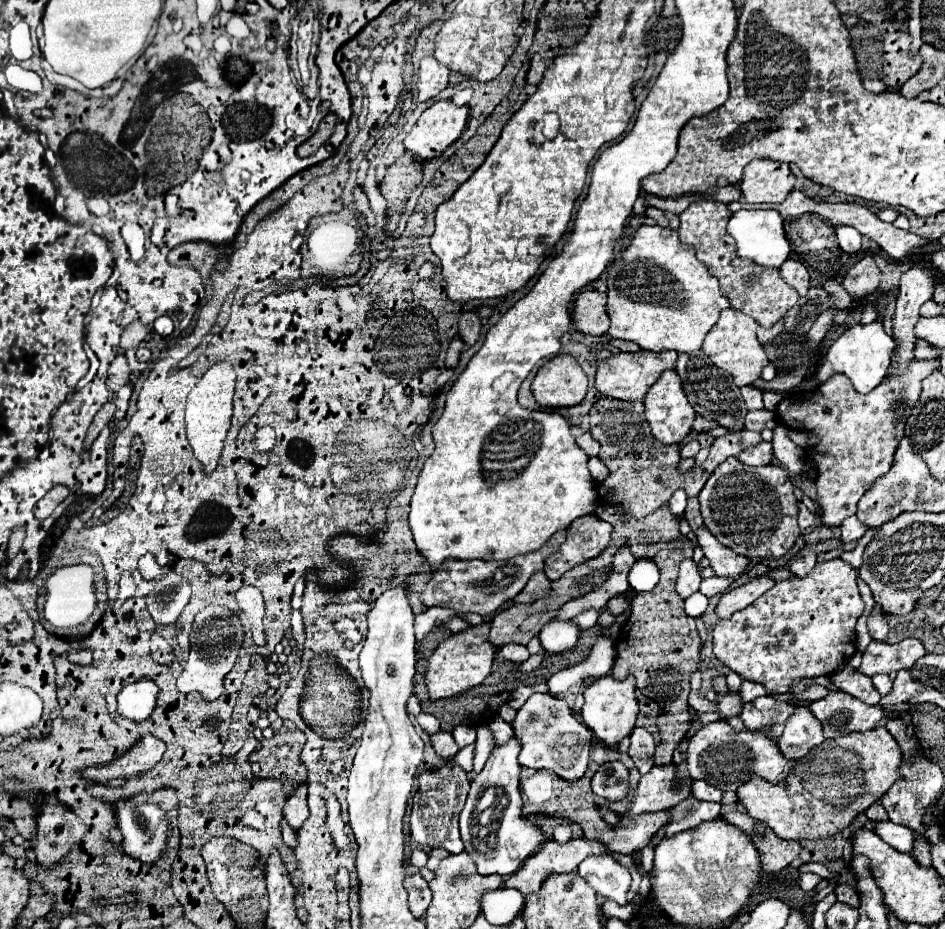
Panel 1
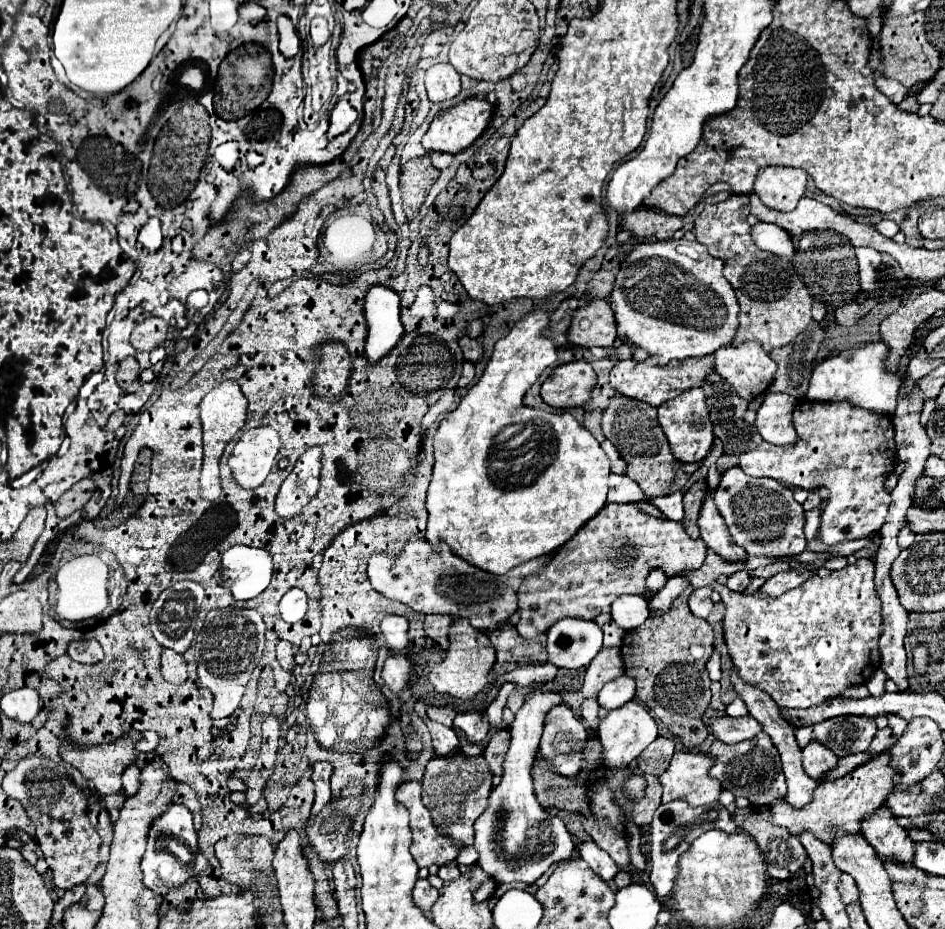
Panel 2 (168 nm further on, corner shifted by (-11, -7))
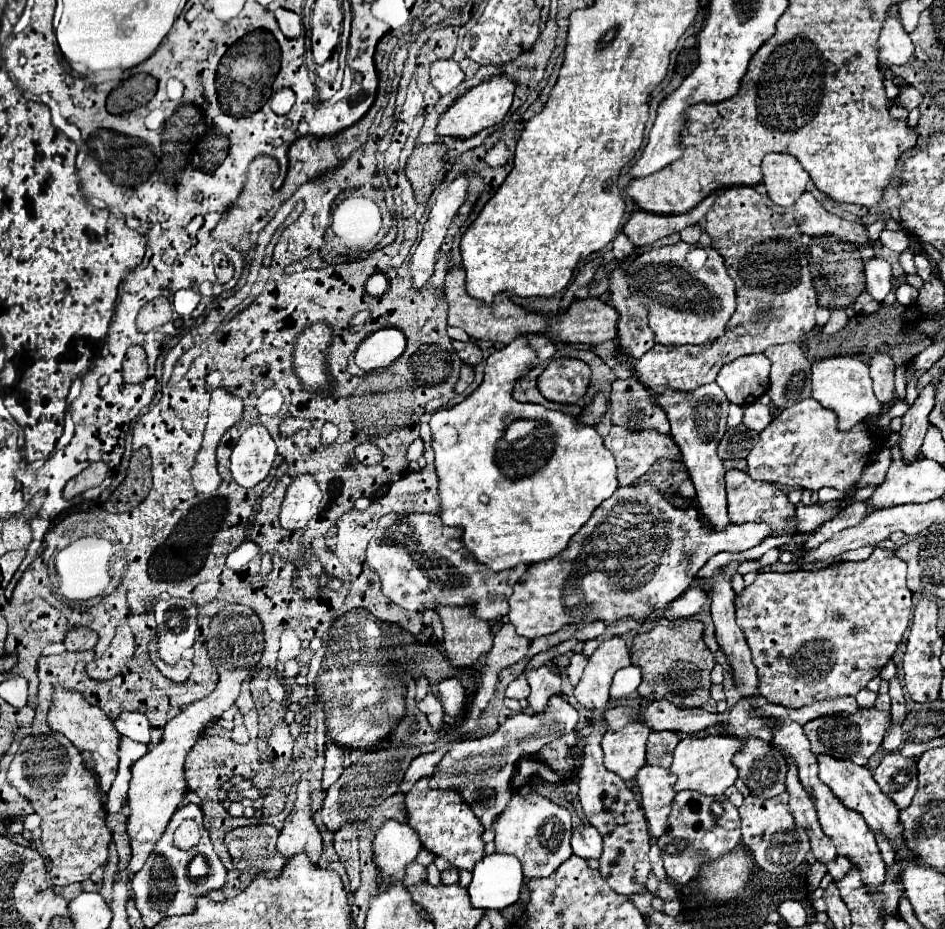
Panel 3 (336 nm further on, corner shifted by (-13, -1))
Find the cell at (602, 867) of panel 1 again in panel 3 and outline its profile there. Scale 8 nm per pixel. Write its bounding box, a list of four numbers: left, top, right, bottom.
[571,825,601,859]

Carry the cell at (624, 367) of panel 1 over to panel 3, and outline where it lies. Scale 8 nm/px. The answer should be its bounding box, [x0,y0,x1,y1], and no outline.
[635,187,817,393]

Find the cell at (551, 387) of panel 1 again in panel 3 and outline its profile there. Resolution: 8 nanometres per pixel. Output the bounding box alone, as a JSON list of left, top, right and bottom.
[537,359,591,403]

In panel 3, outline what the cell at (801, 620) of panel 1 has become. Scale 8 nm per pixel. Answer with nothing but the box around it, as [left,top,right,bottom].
[735,547,911,709]

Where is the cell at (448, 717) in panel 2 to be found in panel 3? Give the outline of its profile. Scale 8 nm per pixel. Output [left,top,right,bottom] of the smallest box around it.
[437,677,465,717]

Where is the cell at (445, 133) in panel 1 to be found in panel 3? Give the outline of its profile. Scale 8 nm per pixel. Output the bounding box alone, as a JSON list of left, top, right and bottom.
[437,75,515,139]

